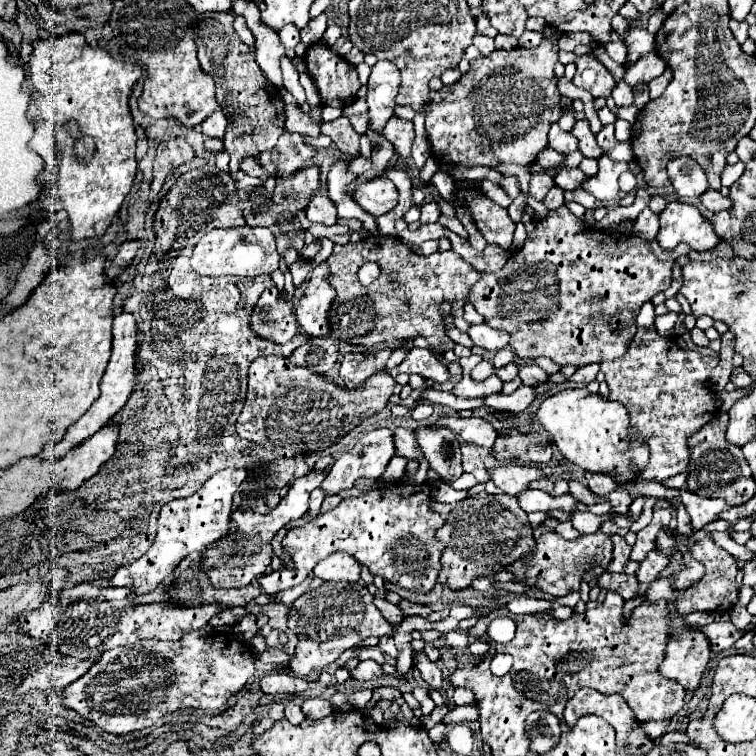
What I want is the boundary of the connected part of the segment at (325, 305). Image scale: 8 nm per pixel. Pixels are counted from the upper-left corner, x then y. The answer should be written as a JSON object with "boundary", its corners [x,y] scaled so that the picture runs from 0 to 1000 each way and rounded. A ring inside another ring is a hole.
{"boundary":[[[429,345],[415,353],[410,377],[407,377],[402,393],[397,396],[397,401],[392,403],[392,419],[405,443],[429,446],[431,440],[437,440],[431,414],[437,411],[442,393],[444,393],[444,385],[434,372],[434,345]]]}

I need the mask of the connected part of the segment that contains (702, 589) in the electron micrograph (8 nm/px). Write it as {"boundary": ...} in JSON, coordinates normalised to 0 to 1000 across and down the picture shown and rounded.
{"boundary":[[[929,713],[923,718],[910,718],[907,721],[913,726],[913,734],[918,734],[921,742],[926,742],[931,747],[931,763],[926,769],[921,769],[918,774],[913,774],[913,779],[905,779],[902,784],[897,784],[892,779],[892,774],[886,774],[886,763],[892,758],[897,758],[897,753],[902,753],[902,737],[889,737],[884,750],[876,755],[872,762],[860,772],[857,782],[852,784],[852,798],[865,798],[870,794],[892,798],[892,803],[899,813],[910,813],[915,808],[968,808],[968,803],[976,798],[976,779],[974,779],[974,739],[958,729],[955,724],[950,724],[942,713]]]}

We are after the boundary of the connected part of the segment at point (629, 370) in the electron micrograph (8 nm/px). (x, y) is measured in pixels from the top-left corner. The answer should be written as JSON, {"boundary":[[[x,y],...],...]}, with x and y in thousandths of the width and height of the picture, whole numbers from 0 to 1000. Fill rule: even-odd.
{"boundary":[[[847,433],[833,454],[833,462],[825,472],[812,478],[796,478],[794,491],[802,496],[802,507],[807,512],[807,528],[820,530],[833,546],[833,562],[839,562],[839,573],[854,583],[860,591],[860,610],[849,626],[844,626],[847,636],[868,636],[876,639],[902,623],[907,623],[913,612],[910,578],[918,575],[929,562],[939,560],[950,549],[947,525],[937,512],[937,496],[950,483],[950,472],[931,472],[921,464],[897,459],[892,446],[876,446],[868,433]]]}

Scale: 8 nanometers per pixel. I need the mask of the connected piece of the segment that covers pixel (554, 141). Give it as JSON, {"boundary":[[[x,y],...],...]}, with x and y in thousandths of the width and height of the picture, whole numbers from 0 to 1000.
{"boundary":[[[735,165],[728,168],[728,176],[725,176],[725,194],[743,202],[743,205],[751,205],[751,202],[759,202],[765,197],[765,184],[757,179],[757,176],[749,176]]]}

